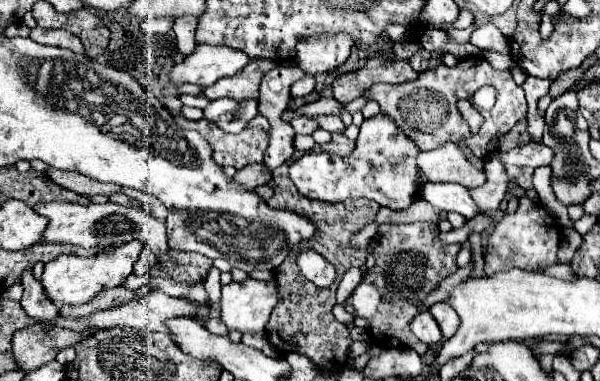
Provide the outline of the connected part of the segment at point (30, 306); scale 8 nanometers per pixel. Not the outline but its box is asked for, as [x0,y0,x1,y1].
[20,268,58,324]

